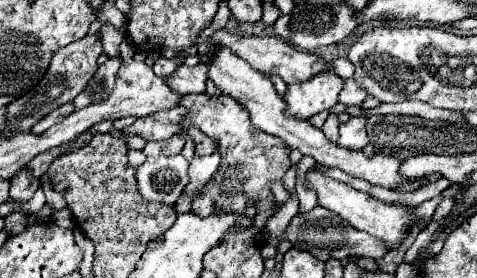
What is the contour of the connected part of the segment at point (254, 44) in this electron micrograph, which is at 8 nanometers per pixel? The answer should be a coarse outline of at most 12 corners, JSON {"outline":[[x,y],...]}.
{"outline":[[215,31],[197,45],[207,63],[231,49],[265,77],[287,85],[331,65],[279,37],[241,37]]}

